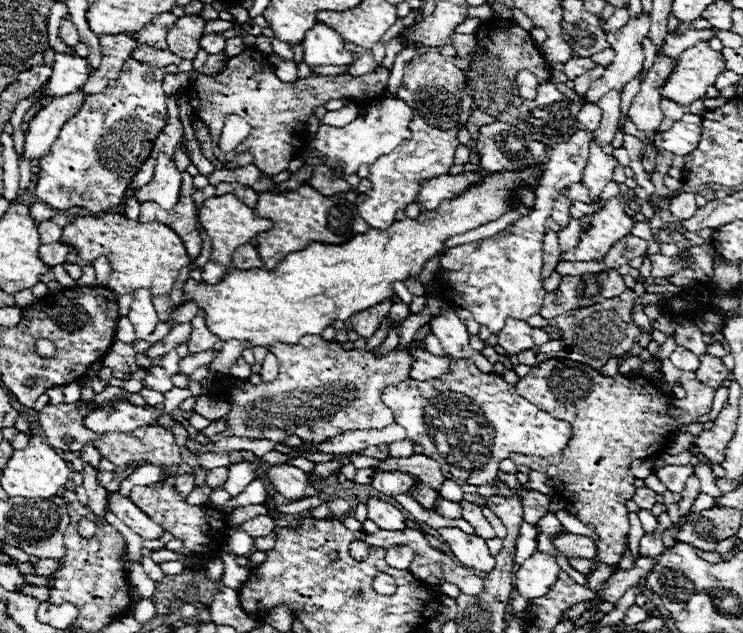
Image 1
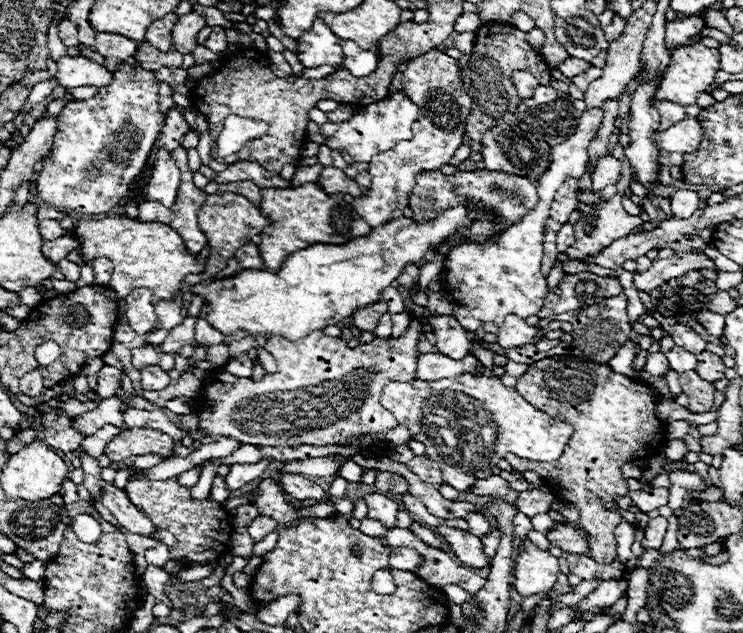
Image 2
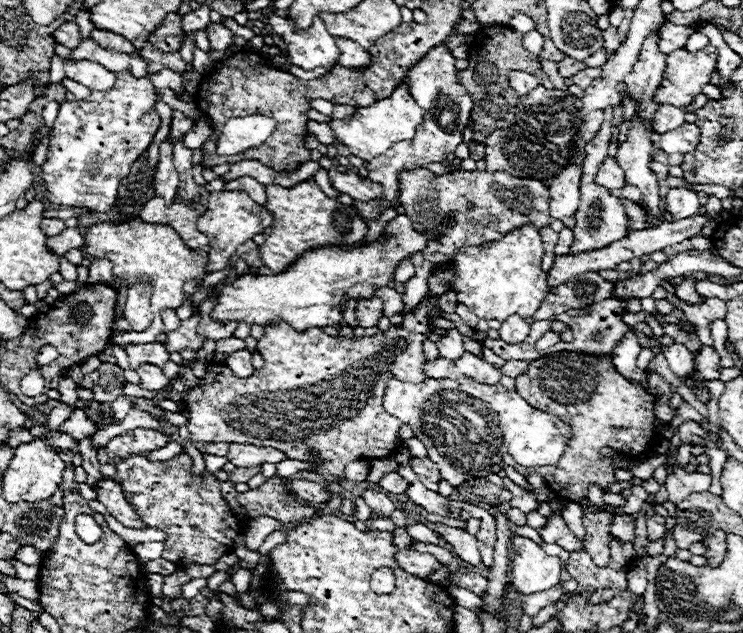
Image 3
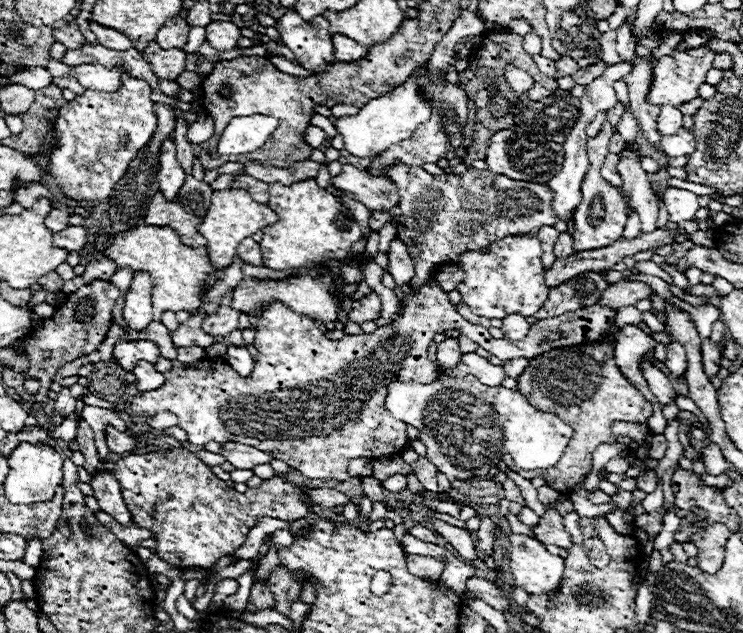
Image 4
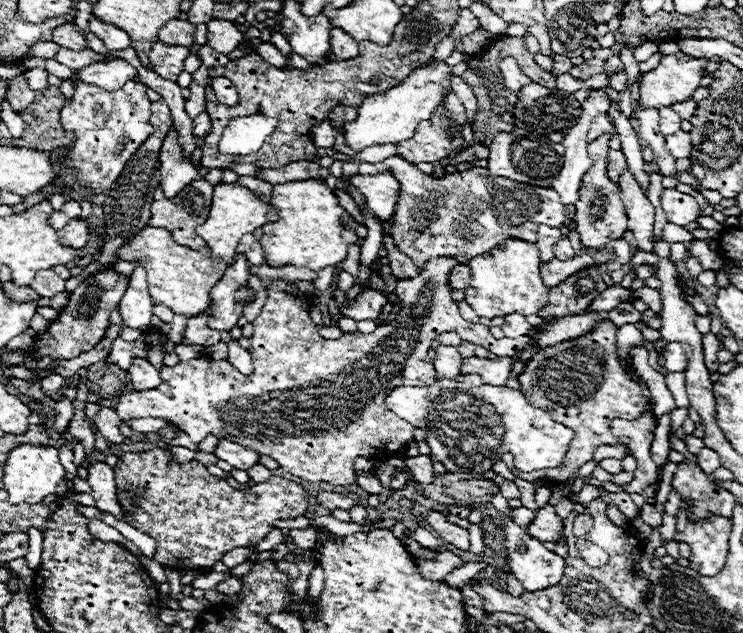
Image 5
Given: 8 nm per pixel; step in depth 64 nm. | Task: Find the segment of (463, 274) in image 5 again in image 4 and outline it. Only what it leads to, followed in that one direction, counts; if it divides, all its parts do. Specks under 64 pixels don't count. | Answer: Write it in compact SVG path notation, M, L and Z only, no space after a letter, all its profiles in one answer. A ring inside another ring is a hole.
M456 264L444 266L444 268L440 268L440 272L438 272L438 276L436 276L436 282L438 282L438 286L440 286L444 292L456 290L458 282L462 282L462 270L458 270Z

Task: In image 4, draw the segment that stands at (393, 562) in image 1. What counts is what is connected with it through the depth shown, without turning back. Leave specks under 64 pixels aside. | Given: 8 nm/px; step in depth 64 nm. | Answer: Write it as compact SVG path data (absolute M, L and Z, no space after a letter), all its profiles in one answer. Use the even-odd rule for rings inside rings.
M406 554L406 568L408 568L412 574L416 574L418 578L440 580L440 574L442 574L442 570L444 570L444 562L432 558L432 556Z

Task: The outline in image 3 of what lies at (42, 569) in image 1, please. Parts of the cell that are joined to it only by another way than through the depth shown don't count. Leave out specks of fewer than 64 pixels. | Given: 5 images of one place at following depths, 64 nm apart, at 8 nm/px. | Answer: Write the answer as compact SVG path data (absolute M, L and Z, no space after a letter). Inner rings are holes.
M16 559L10 560L10 563L16 568L16 578L20 578L20 580L36 580L40 574L40 566L22 564Z

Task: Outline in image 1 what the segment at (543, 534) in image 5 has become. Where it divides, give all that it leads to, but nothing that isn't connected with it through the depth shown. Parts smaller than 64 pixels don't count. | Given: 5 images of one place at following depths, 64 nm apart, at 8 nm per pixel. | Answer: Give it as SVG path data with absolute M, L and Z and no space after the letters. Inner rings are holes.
M564 532L564 534L558 534L552 542L556 550L566 558L586 558L586 560L598 562L598 548L592 538Z

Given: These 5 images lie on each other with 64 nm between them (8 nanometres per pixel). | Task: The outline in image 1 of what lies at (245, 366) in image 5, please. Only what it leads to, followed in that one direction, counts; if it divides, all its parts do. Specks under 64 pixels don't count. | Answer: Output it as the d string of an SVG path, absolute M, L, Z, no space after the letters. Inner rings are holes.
M238 358L230 366L230 376L234 376L234 378L250 378L250 364L246 364L242 358Z

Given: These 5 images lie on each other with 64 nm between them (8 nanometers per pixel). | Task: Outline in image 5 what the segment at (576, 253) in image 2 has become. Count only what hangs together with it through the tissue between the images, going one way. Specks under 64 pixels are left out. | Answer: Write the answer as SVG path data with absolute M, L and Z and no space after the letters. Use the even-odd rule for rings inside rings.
M602 134L600 138L596 138L594 142L588 144L588 154L592 160L590 170L584 174L582 184L580 184L580 200L576 202L576 232L580 234L580 244L582 248L600 248L606 246L612 240L622 238L624 230L628 228L628 216L626 216L626 208L620 202L618 194L618 184L610 182L606 178L606 164L608 164L608 142L610 142L610 134Z

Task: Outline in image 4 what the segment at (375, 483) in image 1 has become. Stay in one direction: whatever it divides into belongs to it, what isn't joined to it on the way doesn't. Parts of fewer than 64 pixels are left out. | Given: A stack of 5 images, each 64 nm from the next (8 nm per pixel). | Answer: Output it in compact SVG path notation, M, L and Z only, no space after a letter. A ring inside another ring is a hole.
M394 474L394 476L386 478L386 480L382 482L382 486L384 486L386 490L390 490L390 492L402 492L402 490L406 488L406 476Z

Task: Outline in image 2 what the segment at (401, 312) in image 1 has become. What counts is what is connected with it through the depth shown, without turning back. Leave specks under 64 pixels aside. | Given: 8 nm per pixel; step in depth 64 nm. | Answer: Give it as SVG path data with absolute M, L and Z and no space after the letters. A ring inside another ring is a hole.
M386 290L382 300L388 304L388 314L398 314L398 312L406 310L404 298L402 298L402 294L398 290Z

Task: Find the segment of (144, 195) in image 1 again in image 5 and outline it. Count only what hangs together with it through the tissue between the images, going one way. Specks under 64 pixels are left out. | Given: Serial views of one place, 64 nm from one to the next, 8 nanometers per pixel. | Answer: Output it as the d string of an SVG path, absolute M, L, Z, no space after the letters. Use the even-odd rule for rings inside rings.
M172 130L160 150L160 188L164 190L166 198L174 198L180 194L184 186L188 186L192 180L200 180L202 172L192 164L192 160L182 156L182 148L178 144L178 132Z

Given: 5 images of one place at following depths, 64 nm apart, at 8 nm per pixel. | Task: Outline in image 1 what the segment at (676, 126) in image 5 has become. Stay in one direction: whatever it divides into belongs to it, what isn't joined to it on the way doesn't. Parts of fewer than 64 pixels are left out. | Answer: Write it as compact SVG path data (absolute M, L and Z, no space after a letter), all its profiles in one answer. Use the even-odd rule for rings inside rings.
M664 98L664 100L662 100L662 112L664 112L664 120L662 120L662 124L658 126L658 132L670 130L670 126L672 126L678 118L682 118L682 114L688 112L688 108L684 108L684 106L680 106L680 104Z

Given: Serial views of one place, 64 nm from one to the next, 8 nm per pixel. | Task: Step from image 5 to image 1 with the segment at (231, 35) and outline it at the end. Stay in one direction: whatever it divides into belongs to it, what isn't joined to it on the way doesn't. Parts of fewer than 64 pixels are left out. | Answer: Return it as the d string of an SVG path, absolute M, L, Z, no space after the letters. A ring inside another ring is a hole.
M208 34L208 36L202 36L202 42L200 42L200 48L208 54L220 54L224 52L224 36L222 34Z

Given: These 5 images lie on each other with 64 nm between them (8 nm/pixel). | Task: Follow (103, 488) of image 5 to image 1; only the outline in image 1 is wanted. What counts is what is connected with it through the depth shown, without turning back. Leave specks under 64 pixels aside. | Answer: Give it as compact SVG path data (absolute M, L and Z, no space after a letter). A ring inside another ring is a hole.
M118 494L110 496L110 512L116 514L132 532L142 536L144 540L158 540L166 530L152 522L138 506L134 506L128 498L122 498Z

